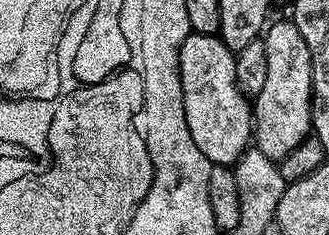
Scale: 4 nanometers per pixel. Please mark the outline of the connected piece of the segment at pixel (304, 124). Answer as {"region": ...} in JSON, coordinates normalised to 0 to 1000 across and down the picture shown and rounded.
{"region":[[[888,81],[836,89],[799,140],[812,234],[812,340],[799,353],[799,387],[787,387],[763,464],[763,600],[778,634],[812,660],[812,677],[848,694],[884,638],[909,626],[909,609],[921,609],[927,583],[942,579],[951,540],[951,272],[945,217],[921,149],[909,149],[900,98]]]}

